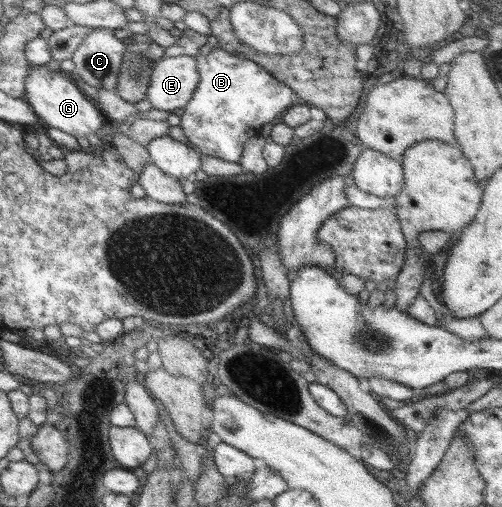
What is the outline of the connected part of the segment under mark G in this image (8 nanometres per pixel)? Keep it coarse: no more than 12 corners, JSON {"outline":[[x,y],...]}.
{"outline":[[32,66],[22,97],[39,119],[87,137],[104,123],[67,73]]}

